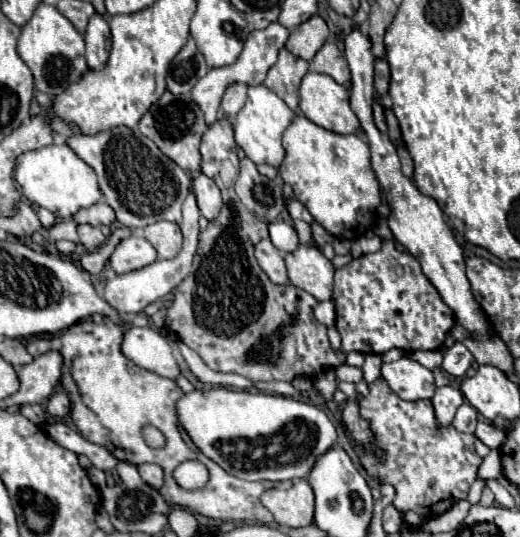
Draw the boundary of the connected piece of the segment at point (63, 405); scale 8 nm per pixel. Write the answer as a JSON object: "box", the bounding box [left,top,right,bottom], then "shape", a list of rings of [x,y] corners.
{"box":[47,392,71,418],"shape":[[[55,392],[51,398],[49,398],[49,404],[47,404],[47,412],[51,416],[57,416],[57,418],[63,418],[67,416],[71,410],[71,402],[69,402],[69,396],[65,392]]]}

